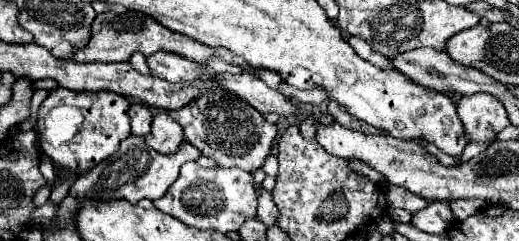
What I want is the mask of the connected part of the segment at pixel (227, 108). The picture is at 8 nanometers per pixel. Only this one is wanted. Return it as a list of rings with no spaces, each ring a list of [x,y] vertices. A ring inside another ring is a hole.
[[[207,88],[189,106],[171,110],[169,116],[183,126],[187,142],[195,144],[203,156],[213,158],[221,168],[237,166],[241,170],[255,172],[263,166],[277,136],[275,124],[269,124],[253,106],[223,88]]]

